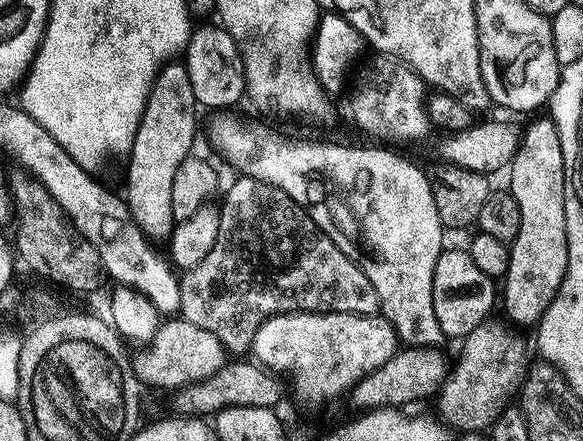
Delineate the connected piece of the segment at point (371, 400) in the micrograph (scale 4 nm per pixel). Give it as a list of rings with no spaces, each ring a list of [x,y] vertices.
[[[402,346],[379,369],[375,369],[367,377],[360,380],[351,392],[351,400],[357,409],[376,409],[390,405],[405,405],[416,399],[425,399],[428,395],[436,396],[448,379],[451,363],[445,360],[442,348]]]

